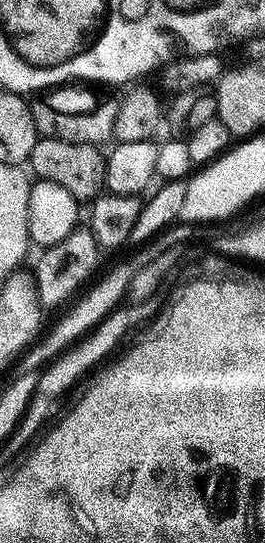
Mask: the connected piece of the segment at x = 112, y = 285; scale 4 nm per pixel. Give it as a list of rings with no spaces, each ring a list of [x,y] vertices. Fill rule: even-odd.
[[[171,225],[166,228],[162,233],[155,235],[154,238],[150,240],[146,245],[140,246],[139,251],[135,255],[135,259],[127,259],[124,263],[119,263],[51,332],[44,334],[42,338],[38,340],[22,356],[21,365],[23,371],[33,371],[38,372],[40,368],[44,365],[58,358],[64,351],[66,351],[72,344],[78,343],[85,335],[98,326],[100,322],[107,315],[118,308],[120,304],[124,302],[125,296],[127,295],[127,286],[130,285],[131,279],[136,273],[139,272],[139,268],[142,264],[153,261],[157,256],[162,255],[165,251],[170,251],[172,249],[178,248],[178,243],[183,243],[187,238],[190,237],[192,228],[187,225],[179,225],[183,227],[177,227],[178,225]],[[123,299],[123,300],[122,300]],[[47,335],[47,336],[46,336]]]

